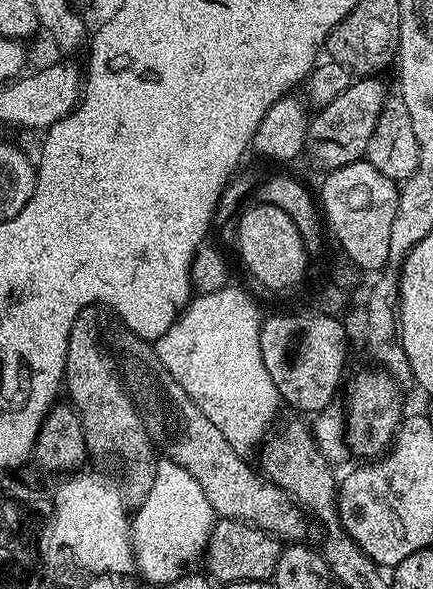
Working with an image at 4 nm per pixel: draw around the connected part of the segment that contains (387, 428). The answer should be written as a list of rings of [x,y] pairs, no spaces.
[[[370,366],[345,384],[345,439],[352,457],[378,458],[391,447],[395,433],[405,415],[403,396],[399,393],[400,381],[378,367]]]

